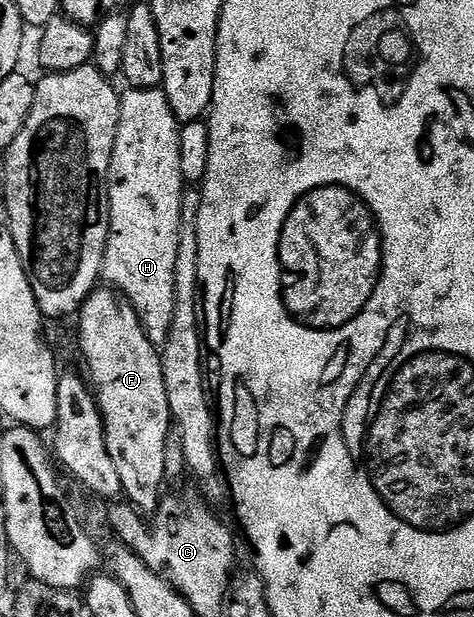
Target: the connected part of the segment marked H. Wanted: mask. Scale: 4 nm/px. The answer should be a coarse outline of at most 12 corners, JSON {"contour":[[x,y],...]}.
{"contour":[[163,88],[120,93],[102,277],[174,321],[186,188]]}

